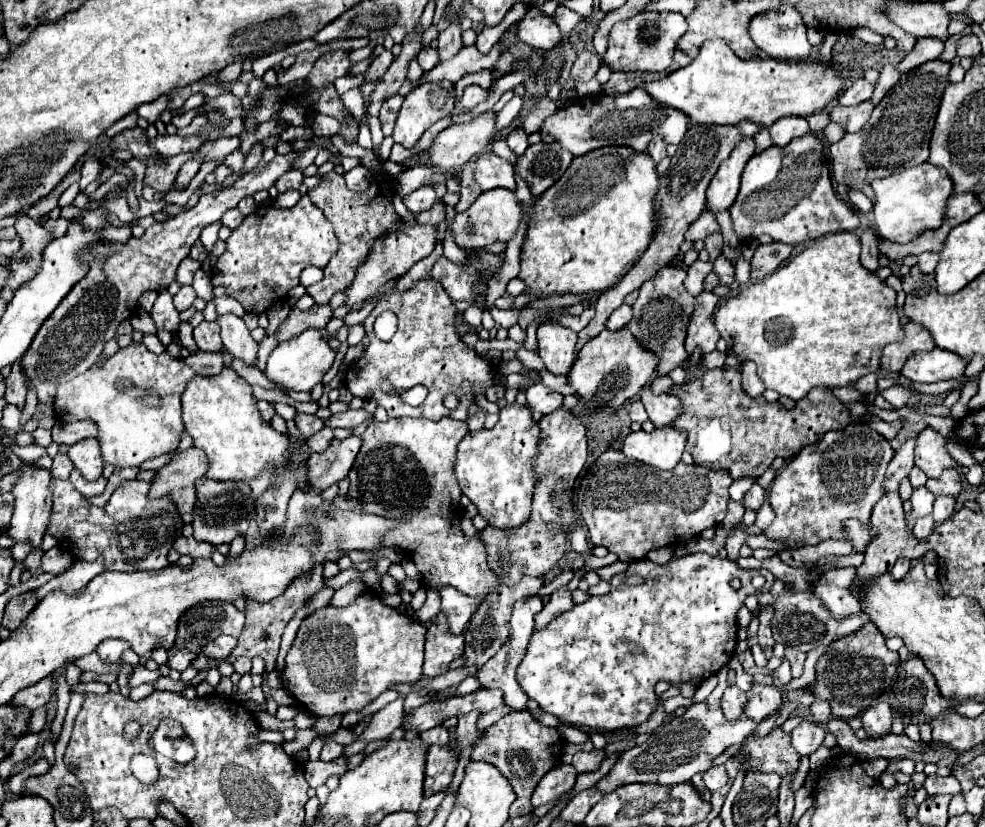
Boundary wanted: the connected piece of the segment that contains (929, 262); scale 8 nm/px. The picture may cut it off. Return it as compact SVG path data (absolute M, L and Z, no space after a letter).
M926 252L926 254L920 254L918 266L920 266L924 272L934 272L938 260L940 260L940 254L938 254L938 252Z

